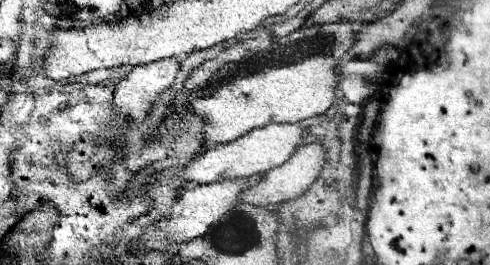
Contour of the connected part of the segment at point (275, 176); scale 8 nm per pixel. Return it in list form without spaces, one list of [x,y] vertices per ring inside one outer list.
[[[318,142],[300,146],[300,150],[296,150],[296,154],[284,166],[278,166],[276,170],[270,170],[268,174],[264,174],[260,178],[260,186],[256,186],[256,190],[252,190],[252,194],[248,194],[248,198],[244,198],[244,202],[254,204],[254,206],[276,206],[276,204],[302,196],[314,184],[314,180],[320,176],[326,160],[328,160],[326,146],[322,146]]]

